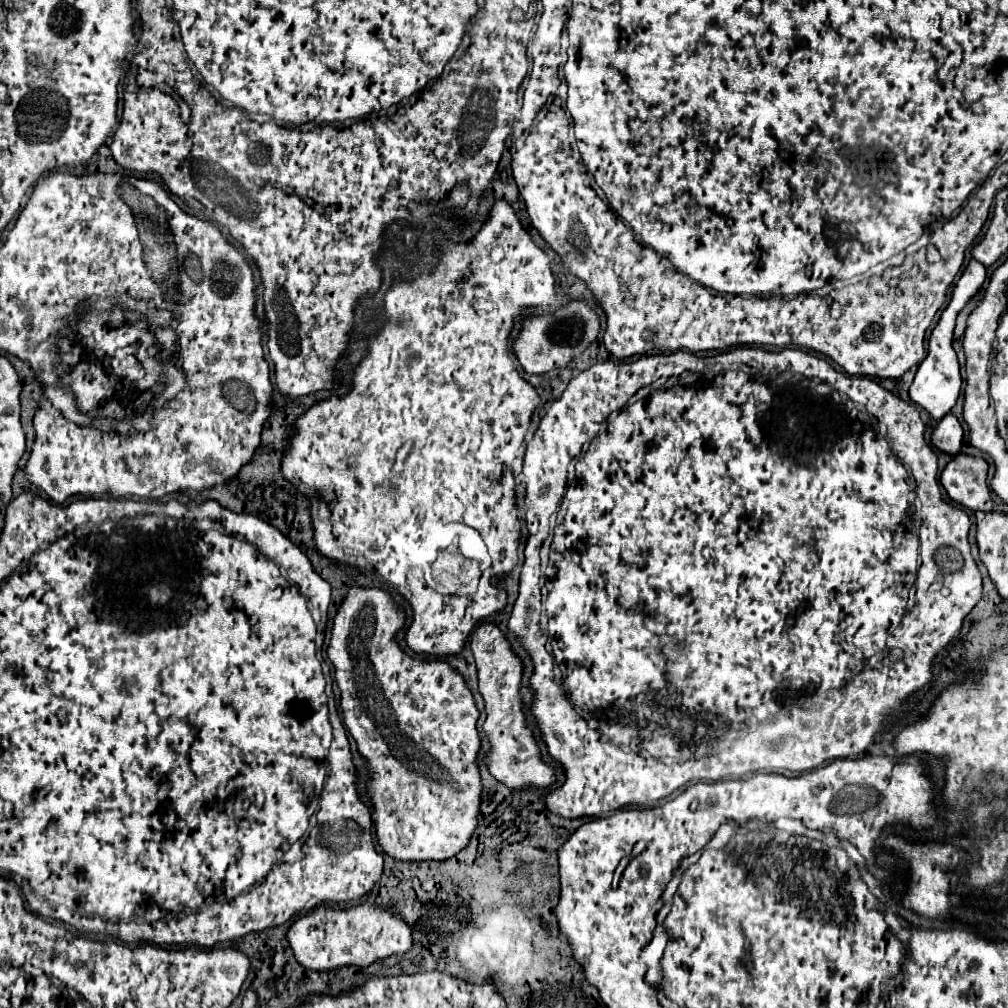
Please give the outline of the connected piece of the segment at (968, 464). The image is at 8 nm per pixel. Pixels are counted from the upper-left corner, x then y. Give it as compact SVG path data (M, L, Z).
M956 454L940 474L940 482L948 496L970 510L992 510L990 488L986 484L988 464L984 458Z

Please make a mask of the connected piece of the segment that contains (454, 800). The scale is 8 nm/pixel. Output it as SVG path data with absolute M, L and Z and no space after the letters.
M352 584L334 616L326 654L336 668L334 676L342 692L340 706L344 724L368 766L370 778L366 792L372 802L378 844L388 856L402 862L442 862L464 850L478 826L482 780L476 764L480 752L476 722L480 712L462 674L458 674L446 660L420 662L398 646L396 634L404 628L404 622L404 608L400 608L386 590Z

